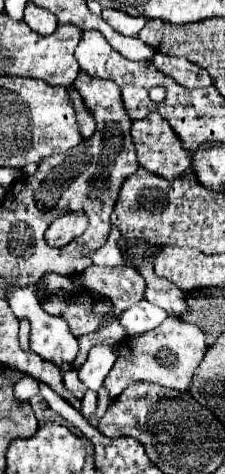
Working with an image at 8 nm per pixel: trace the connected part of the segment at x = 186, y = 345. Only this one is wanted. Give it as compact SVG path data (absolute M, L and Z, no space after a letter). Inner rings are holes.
M167 317L159 327L151 329L151 333L127 337L117 347L117 359L105 379L105 387L111 399L119 397L119 393L135 381L149 381L169 389L187 391L191 387L193 371L199 367L205 351L207 351L205 333L197 325L189 325L175 317Z

